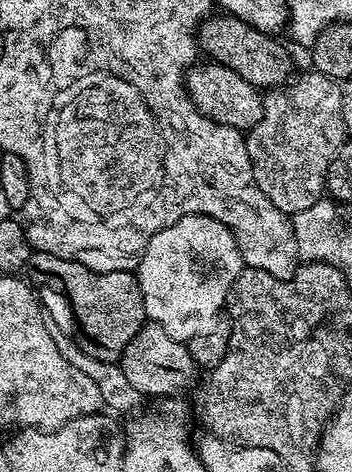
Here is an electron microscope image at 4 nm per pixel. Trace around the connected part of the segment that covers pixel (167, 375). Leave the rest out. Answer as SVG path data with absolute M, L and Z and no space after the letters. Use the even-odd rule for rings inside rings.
M148 321L141 326L139 333L135 333L135 337L131 337L127 349L123 349L119 366L127 376L127 381L131 381L131 389L135 389L143 397L154 395L154 400L157 401L166 397L184 396L184 391L199 376L199 368L194 363L188 346L175 341L175 337L171 337L164 329L159 329L157 323Z

